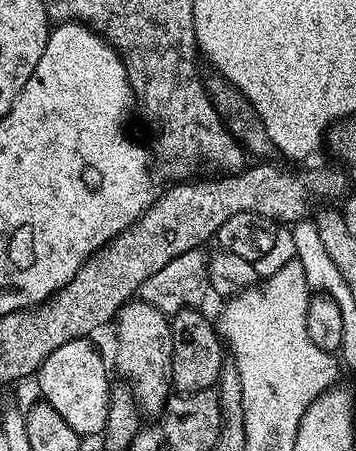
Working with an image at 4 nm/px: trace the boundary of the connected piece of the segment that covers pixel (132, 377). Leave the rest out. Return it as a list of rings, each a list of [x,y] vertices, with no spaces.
[[[132,300],[119,311],[117,315],[117,323],[119,322],[119,347],[115,350],[115,362],[119,365],[119,370],[124,374],[126,381],[129,383],[132,390],[135,391],[135,399],[139,401],[139,409],[144,415],[155,414],[151,416],[159,416],[163,413],[163,407],[166,406],[169,395],[172,393],[173,387],[171,384],[171,354],[173,353],[174,337],[171,332],[171,323],[168,315],[164,314],[157,307],[151,306],[149,303],[142,300]]]

